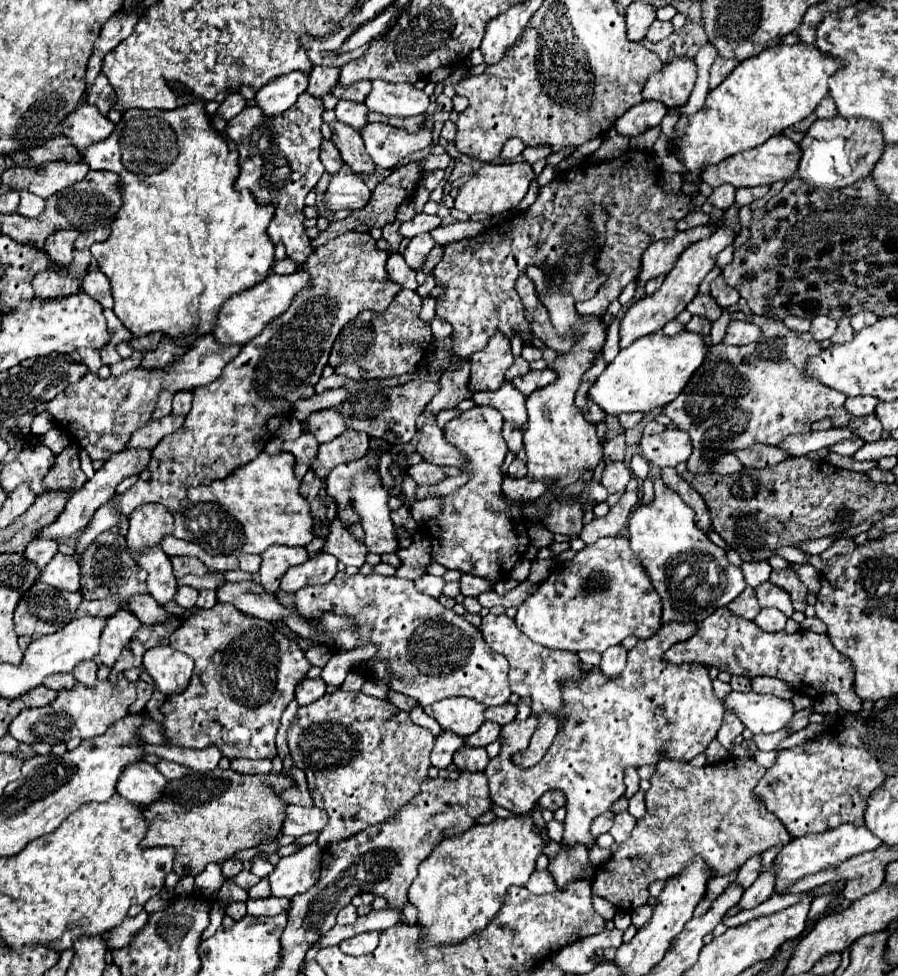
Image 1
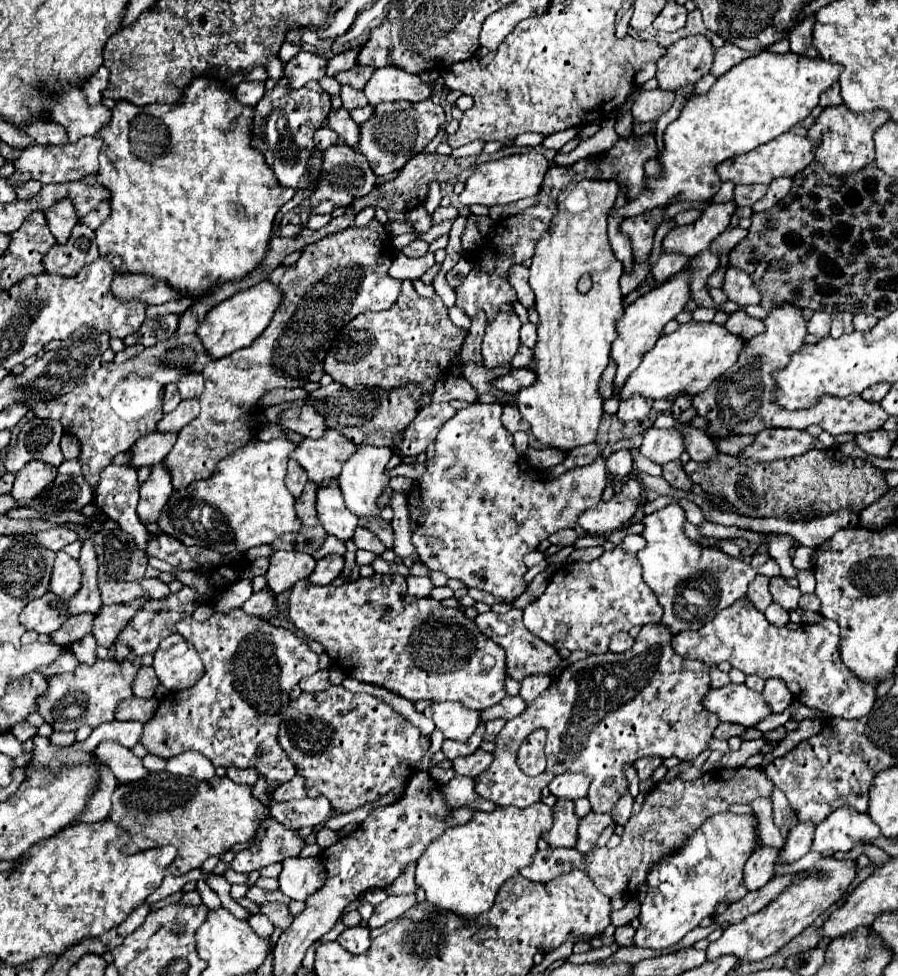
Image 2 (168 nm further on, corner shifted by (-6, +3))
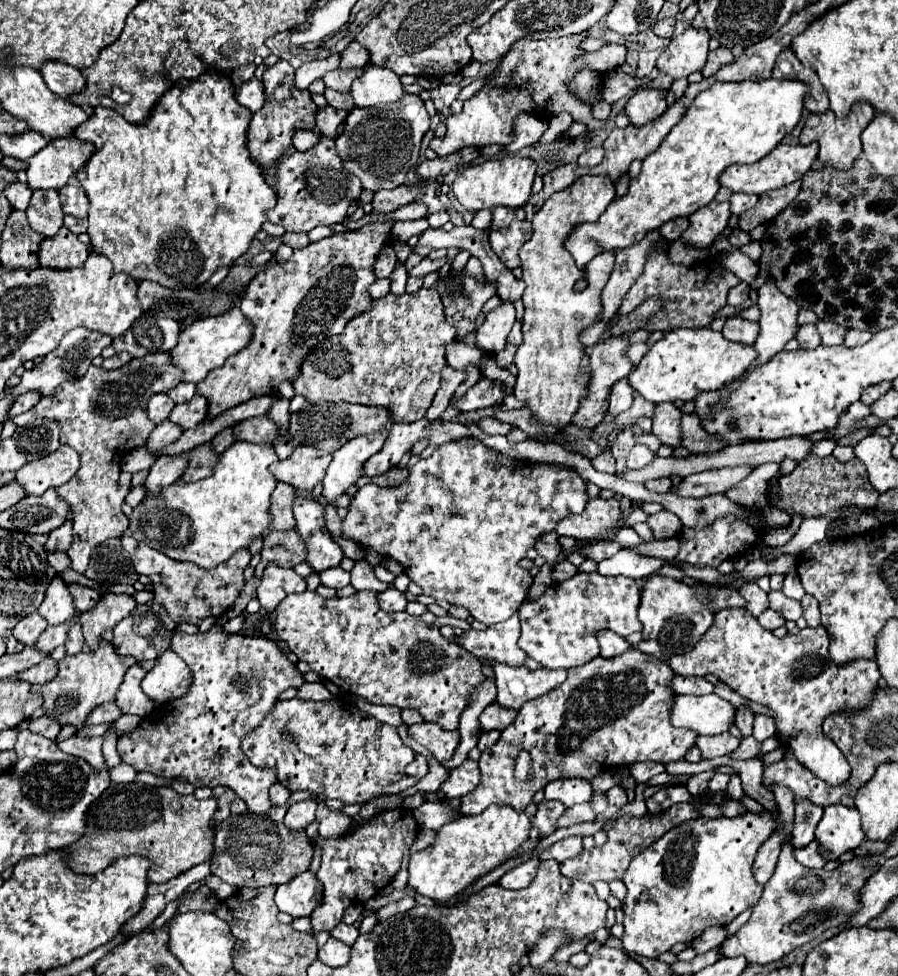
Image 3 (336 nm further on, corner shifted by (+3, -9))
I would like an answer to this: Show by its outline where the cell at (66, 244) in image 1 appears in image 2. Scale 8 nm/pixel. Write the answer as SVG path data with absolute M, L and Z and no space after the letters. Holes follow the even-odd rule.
M59 199L59 203L55 203L55 207L49 207L45 211L45 219L47 219L49 231L55 235L57 243L65 243L71 235L71 227L75 227L79 223L73 203L69 199Z

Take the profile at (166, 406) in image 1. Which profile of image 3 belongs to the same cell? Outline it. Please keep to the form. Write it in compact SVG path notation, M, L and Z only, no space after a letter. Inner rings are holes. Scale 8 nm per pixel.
M158 393L158 395L150 397L146 411L148 411L148 417L158 425L158 423L162 423L170 415L172 407L174 407L172 399L166 393Z

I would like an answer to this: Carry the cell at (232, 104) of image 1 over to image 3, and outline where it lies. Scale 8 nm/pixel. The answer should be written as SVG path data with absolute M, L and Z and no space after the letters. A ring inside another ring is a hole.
M250 79L236 87L236 101L244 107L248 107L252 113L258 111L264 103L264 87L258 79Z

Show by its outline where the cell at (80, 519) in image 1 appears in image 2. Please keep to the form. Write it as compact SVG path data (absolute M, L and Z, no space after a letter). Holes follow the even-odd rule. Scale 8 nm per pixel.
M155 431L155 433L149 433L143 439L139 439L131 447L131 451L133 451L131 467L135 467L135 469L139 469L143 465L151 467L151 465L163 461L165 455L173 449L177 435L179 435L179 431L167 431L167 433Z

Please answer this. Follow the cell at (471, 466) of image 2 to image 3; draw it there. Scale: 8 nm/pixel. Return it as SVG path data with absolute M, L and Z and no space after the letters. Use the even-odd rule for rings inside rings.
M462 437L440 445L428 459L420 459L400 487L360 487L344 519L344 531L346 539L396 559L424 595L462 605L476 621L494 625L510 619L528 595L532 575L518 565L526 551L538 537L556 531L558 521L582 513L586 503L586 483L578 473L550 463L512 461L474 437Z

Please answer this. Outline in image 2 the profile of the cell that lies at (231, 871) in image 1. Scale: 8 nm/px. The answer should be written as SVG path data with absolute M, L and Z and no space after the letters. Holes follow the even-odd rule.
M267 813L267 819L259 825L255 843L235 855L235 859L231 861L231 869L239 873L259 871L265 865L281 863L287 857L297 857L303 847L303 837L297 831L283 827Z

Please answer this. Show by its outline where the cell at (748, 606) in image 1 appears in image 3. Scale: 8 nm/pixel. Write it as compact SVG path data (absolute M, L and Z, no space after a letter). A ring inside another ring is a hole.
M746 583L740 587L740 595L746 599L746 611L752 617L758 617L764 609L768 609L768 595L756 583Z

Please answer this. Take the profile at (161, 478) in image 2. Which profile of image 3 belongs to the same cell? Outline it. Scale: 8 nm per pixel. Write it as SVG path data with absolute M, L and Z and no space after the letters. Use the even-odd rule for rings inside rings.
M160 455L150 467L148 479L144 483L146 497L156 497L164 487L174 483L182 475L184 467L186 467L186 455L176 455L176 457Z

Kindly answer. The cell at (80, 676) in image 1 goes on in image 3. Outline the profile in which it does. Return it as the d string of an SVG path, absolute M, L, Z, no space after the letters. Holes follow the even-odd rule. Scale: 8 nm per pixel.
M74 623L74 627L70 627L70 635L66 639L66 655L76 655L80 653L84 647L84 637L80 631L80 623Z

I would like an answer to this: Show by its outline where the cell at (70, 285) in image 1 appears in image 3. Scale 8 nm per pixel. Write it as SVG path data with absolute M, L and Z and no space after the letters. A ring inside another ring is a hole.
M62 227L54 239L42 241L38 251L38 263L40 267L50 269L74 269L86 263L88 253L88 245L80 243L70 229Z

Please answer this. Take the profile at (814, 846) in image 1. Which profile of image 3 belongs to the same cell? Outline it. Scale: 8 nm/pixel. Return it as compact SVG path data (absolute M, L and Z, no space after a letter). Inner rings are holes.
M842 805L826 807L816 827L816 841L820 845L818 853L826 861L836 861L842 853L856 849L864 841L860 813Z

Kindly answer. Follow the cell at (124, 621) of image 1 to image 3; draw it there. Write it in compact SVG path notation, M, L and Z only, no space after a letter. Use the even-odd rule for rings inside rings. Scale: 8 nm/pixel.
M112 593L104 595L98 607L94 607L94 611L86 611L80 615L86 645L92 651L96 651L100 645L102 633L106 629L112 629L124 617L128 617L134 607L136 607L136 601L130 595L112 595Z

